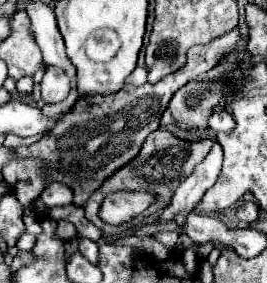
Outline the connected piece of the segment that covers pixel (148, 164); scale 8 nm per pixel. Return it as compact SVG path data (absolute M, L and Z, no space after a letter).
M165 129L153 131L153 133L145 139L141 151L137 153L137 157L133 157L133 161L129 161L127 165L123 165L121 169L117 169L111 177L107 177L107 179L103 181L103 185L101 185L99 189L95 189L95 191L91 193L91 197L87 199L87 203L85 203L85 207L83 207L83 209L85 209L85 215L89 217L89 221L93 221L93 223L97 223L97 225L101 227L101 231L103 231L105 237L109 237L109 239L119 237L127 227L113 227L113 225L101 223L99 217L97 217L103 199L105 199L109 193L115 193L115 191L127 191L127 189L131 189L131 191L147 191L147 193L153 193L153 195L155 195L155 203L147 209L147 213L159 213L159 211L165 209L165 205L169 203L169 197L171 197L171 193L175 193L177 185L179 185L183 179L187 179L187 177L193 173L193 169L207 157L211 145L213 145L211 141L197 141L197 143L181 141L181 139L173 137L169 131L165 131Z

